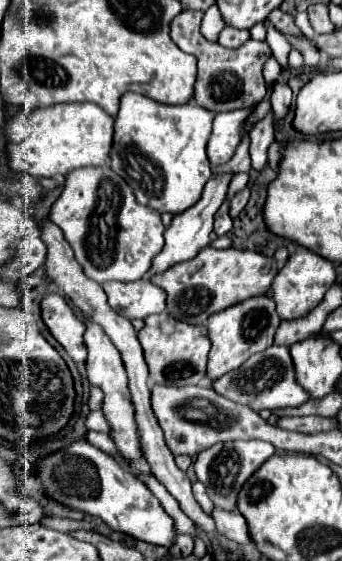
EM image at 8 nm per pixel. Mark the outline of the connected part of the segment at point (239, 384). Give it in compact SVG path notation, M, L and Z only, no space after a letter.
M271 345L269 349L265 349L263 353L255 353L251 355L251 359L247 359L243 363L243 367L239 367L237 371L229 371L227 375L223 375L221 379L215 379L211 385L219 395L247 405L253 411L261 411L261 409L279 409L279 407L297 407L301 403L307 401L307 391L303 391L299 387L299 383L295 381L295 373L293 373L293 363L291 363L291 355L287 347L277 347Z

